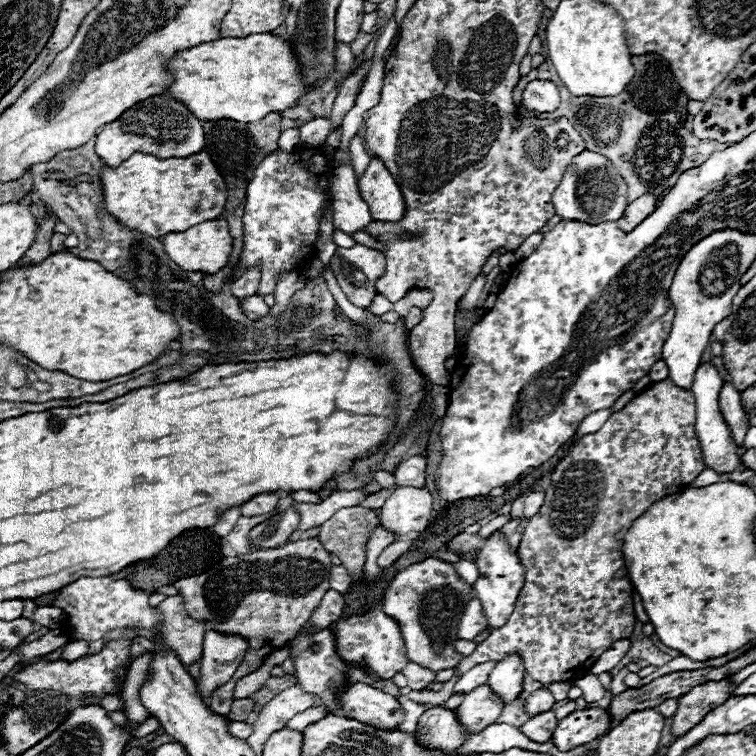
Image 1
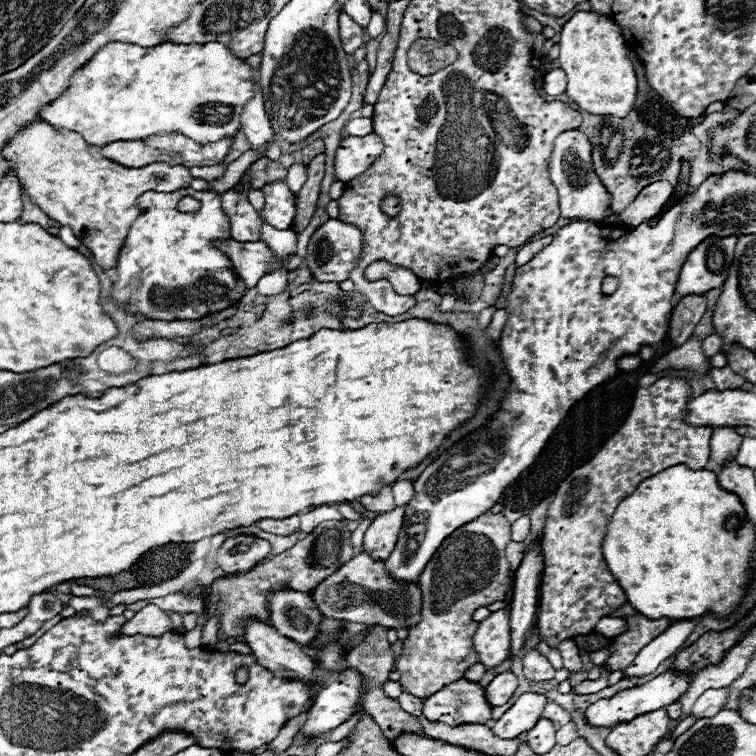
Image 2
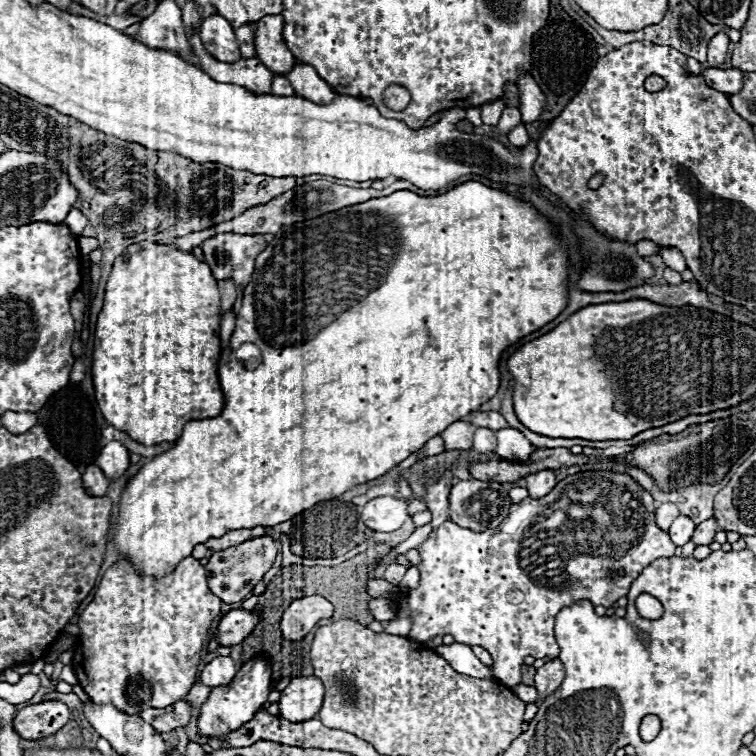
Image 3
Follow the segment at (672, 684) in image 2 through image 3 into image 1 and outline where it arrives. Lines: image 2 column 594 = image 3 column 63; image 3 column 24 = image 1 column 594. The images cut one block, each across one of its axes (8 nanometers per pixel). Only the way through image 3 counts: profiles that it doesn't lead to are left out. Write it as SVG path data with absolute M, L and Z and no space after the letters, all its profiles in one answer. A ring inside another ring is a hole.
M584 708L568 714L564 720L558 722L552 742L560 750L572 750L576 746L588 744L608 732L612 726L612 716L604 708Z

